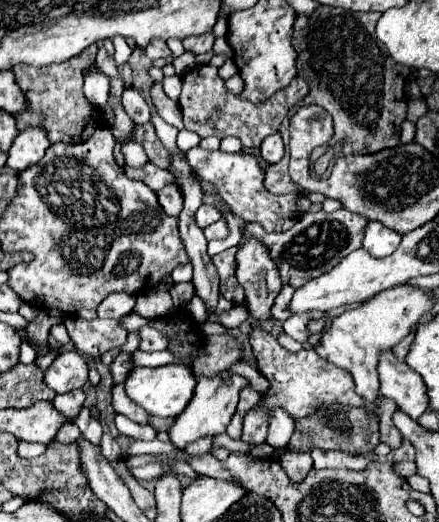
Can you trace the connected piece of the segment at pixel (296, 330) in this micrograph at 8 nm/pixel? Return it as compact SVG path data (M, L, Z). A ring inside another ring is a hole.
M310 312L310 314L294 314L284 322L284 332L294 338L296 342L306 342L308 340L308 332L306 332L306 324L310 320L318 320L324 318L324 312Z

